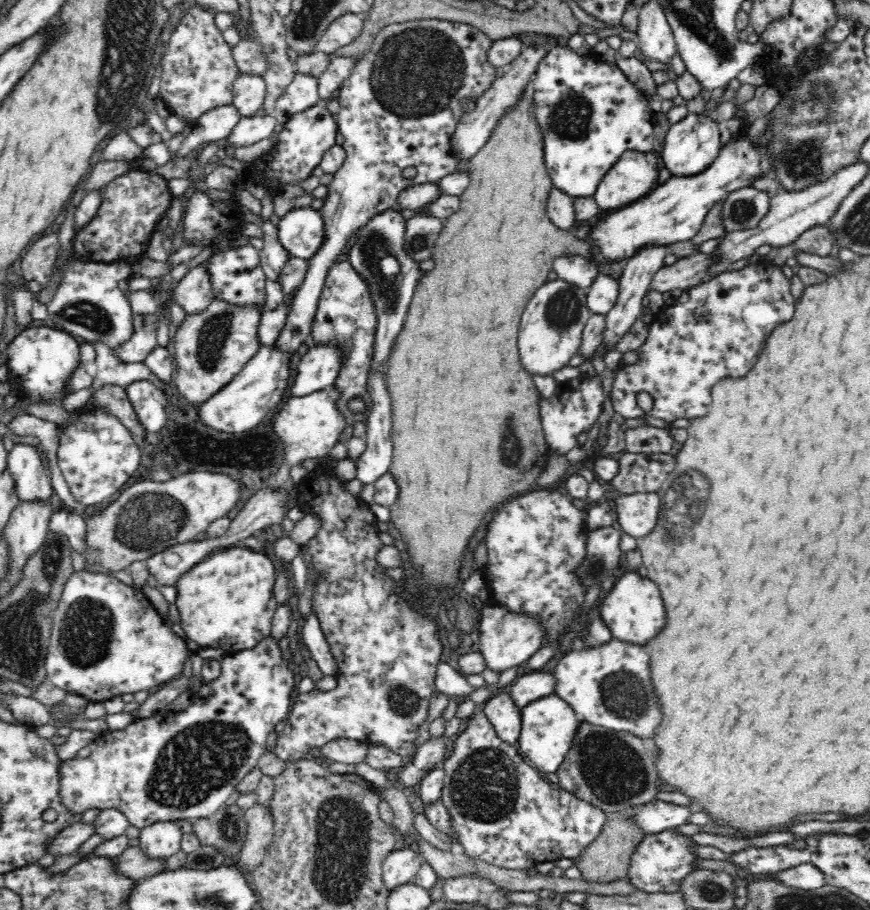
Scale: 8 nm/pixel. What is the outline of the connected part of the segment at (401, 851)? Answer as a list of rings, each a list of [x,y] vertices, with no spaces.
[[[398,846],[383,862],[382,876],[386,888],[390,891],[400,884],[413,882],[423,861],[420,852],[412,847]]]

